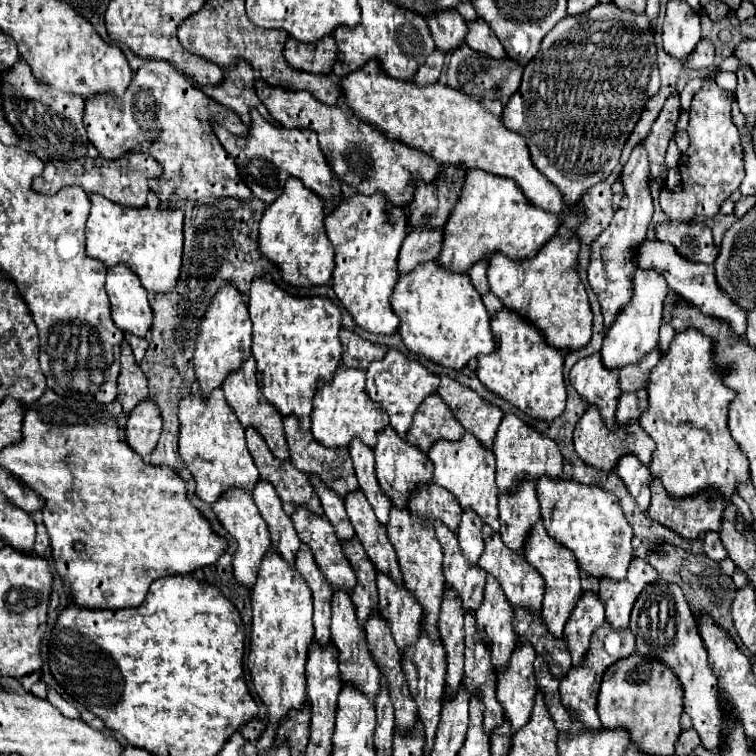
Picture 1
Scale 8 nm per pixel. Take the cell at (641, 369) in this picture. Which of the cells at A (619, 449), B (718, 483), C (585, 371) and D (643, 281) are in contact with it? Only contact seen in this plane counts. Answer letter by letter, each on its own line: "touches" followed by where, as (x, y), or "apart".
A: apart
B: touches (650, 372)
C: touches (618, 382)
D: touches (638, 362)

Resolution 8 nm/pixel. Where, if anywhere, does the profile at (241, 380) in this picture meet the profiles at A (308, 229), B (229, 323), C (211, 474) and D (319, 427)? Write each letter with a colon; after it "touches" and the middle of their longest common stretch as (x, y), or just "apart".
A: apart
B: touches (234, 371)
C: touches (232, 409)
D: apart

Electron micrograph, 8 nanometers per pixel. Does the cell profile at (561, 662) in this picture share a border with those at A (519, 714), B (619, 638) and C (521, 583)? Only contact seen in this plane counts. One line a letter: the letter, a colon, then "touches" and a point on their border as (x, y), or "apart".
A: touches (530, 645)
B: touches (566, 673)
C: touches (527, 610)

